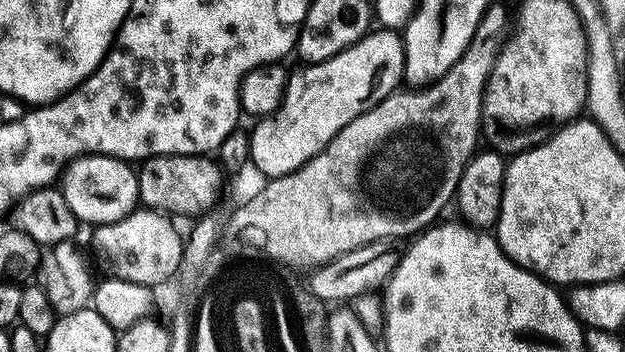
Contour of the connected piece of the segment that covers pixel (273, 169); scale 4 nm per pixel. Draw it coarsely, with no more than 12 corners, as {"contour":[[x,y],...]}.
{"contour":[[372,30],[305,63],[255,121],[251,167],[285,176],[404,80],[404,41]]}

